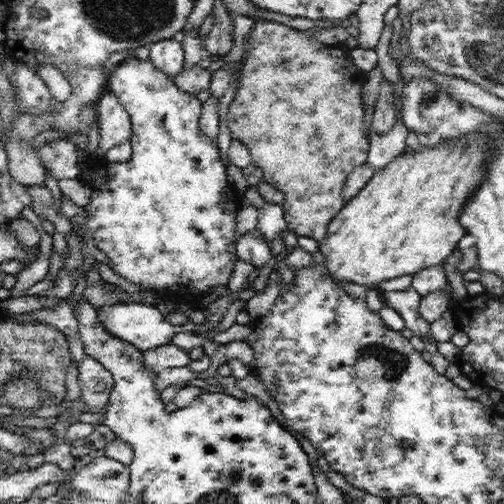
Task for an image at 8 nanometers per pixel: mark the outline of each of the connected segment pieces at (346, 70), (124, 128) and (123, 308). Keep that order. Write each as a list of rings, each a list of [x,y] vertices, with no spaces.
[[[273,21],[255,22],[255,25],[253,26],[253,30],[251,32],[251,47],[249,48],[248,52],[249,55],[241,66],[241,83],[239,89],[237,90],[236,97],[233,99],[233,104],[230,104],[229,106],[229,113],[227,114],[227,124],[229,125],[231,138],[242,142],[242,144],[244,144],[244,146],[246,146],[246,149],[250,152],[251,163],[256,167],[260,167],[263,170],[263,180],[265,180],[272,186],[275,186],[278,190],[280,190],[280,192],[284,192],[284,200],[282,205],[286,211],[286,220],[289,226],[288,230],[292,230],[299,236],[308,236],[308,238],[313,238],[318,243],[323,243],[326,235],[328,234],[329,224],[332,222],[332,219],[344,208],[345,203],[342,199],[342,192],[345,187],[347,175],[350,174],[350,172],[352,172],[355,167],[367,164],[367,158],[369,153],[369,139],[365,138],[363,135],[363,120],[364,114],[366,114],[366,110],[364,110],[364,104],[362,103],[362,88],[365,82],[367,82],[367,78],[366,72],[360,70],[355,65],[350,51],[346,47],[344,47],[343,45],[327,46],[326,44],[321,44],[320,42],[318,42],[318,40],[315,39],[315,36],[312,35],[312,32],[314,32],[315,30],[316,29],[310,31],[295,30],[294,28],[290,28],[290,26],[286,26],[286,24],[280,24],[280,22]]]
[[[111,91],[98,100],[97,123],[101,133],[97,151],[99,159],[114,146],[131,142],[133,122],[130,113],[120,104],[119,98]]]
[[[132,302],[99,309],[99,319],[115,336],[131,342],[139,350],[147,351],[162,345],[169,345],[172,338],[181,332],[183,328],[168,322],[165,318],[166,308],[160,305],[149,305],[144,302]]]

